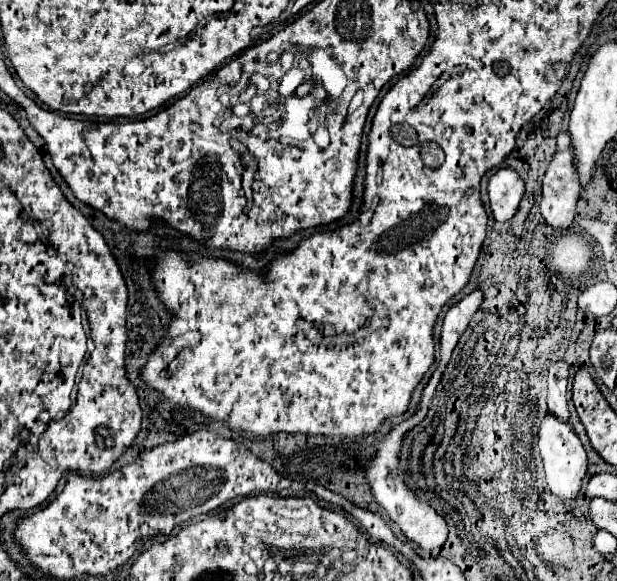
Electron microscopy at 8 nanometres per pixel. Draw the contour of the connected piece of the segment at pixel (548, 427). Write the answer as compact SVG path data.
M546 413L540 423L540 431L538 431L538 449L540 449L542 461L544 461L546 483L548 483L550 491L562 499L574 499L578 495L582 479L586 475L588 459L586 459L586 451L584 451L580 439L574 433L574 429L570 427L570 423L558 421L558 417L554 417L552 413Z

